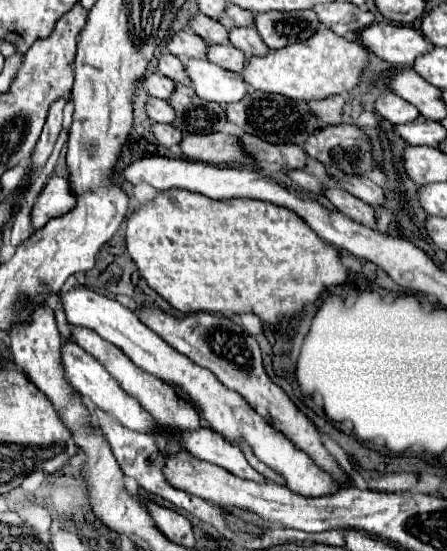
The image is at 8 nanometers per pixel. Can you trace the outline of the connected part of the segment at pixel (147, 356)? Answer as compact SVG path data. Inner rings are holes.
M74 286L72 290L58 294L58 298L62 298L68 322L72 326L84 326L84 328L94 330L104 340L118 346L144 372L148 372L164 382L178 384L196 402L196 406L200 406L202 416L212 424L212 428L216 432L220 432L222 436L226 436L230 440L246 440L252 446L254 454L264 464L268 464L276 472L284 474L286 486L292 492L302 494L302 496L326 496L326 494L338 492L336 482L332 478L328 478L328 474L324 470L316 468L314 462L308 458L308 454L304 454L302 450L296 450L296 446L292 446L292 442L288 442L288 438L284 438L280 432L276 434L276 430L272 426L268 426L268 422L264 422L264 418L260 418L254 410L248 408L248 402L244 402L244 398L240 398L240 394L220 386L220 382L216 382L214 374L208 374L208 370L196 366L194 362L188 362L188 358L184 358L182 354L176 354L176 350L172 350L172 346L168 346L162 338L156 338L156 334L152 334L152 330L148 330L148 326L140 324L136 314L132 310L126 310L126 306L122 306L118 300L96 294L82 286Z

